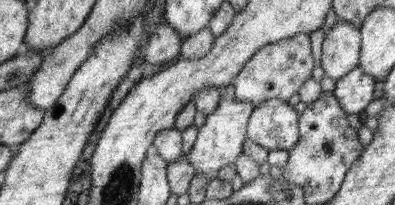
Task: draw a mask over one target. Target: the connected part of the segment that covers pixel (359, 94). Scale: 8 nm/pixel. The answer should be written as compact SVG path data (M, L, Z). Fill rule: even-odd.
M360 67L350 70L343 78L336 81L333 94L338 100L338 105L348 114L364 114L364 110L374 99L376 80L364 73Z

